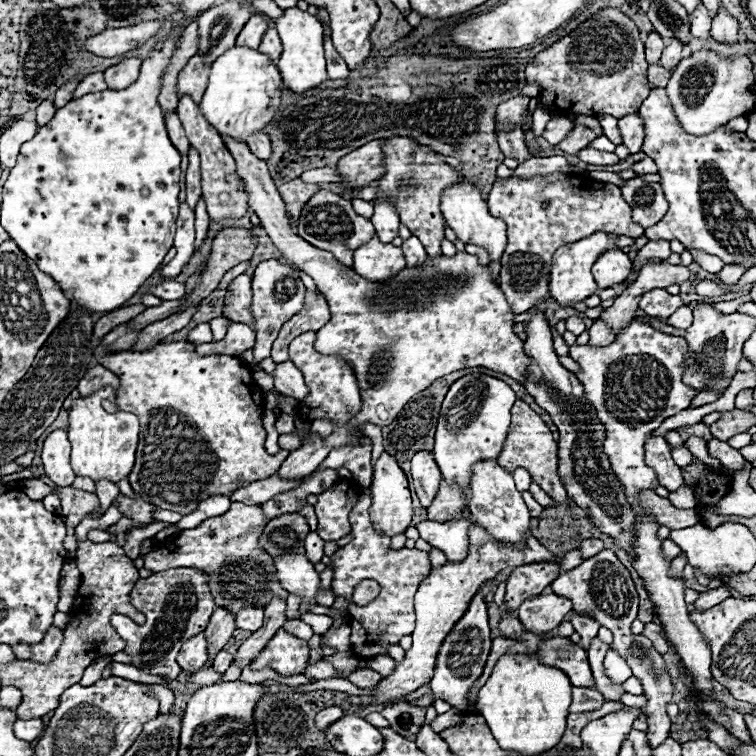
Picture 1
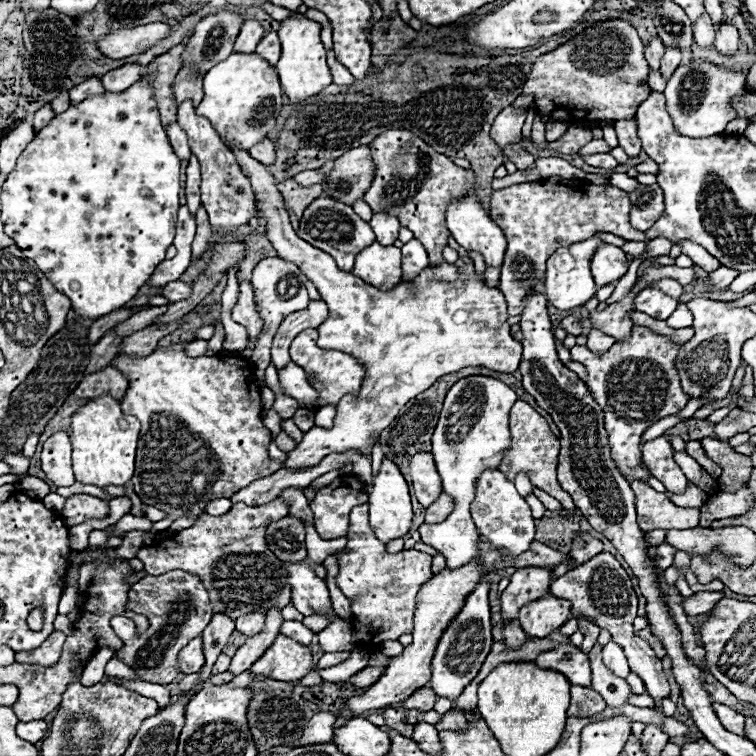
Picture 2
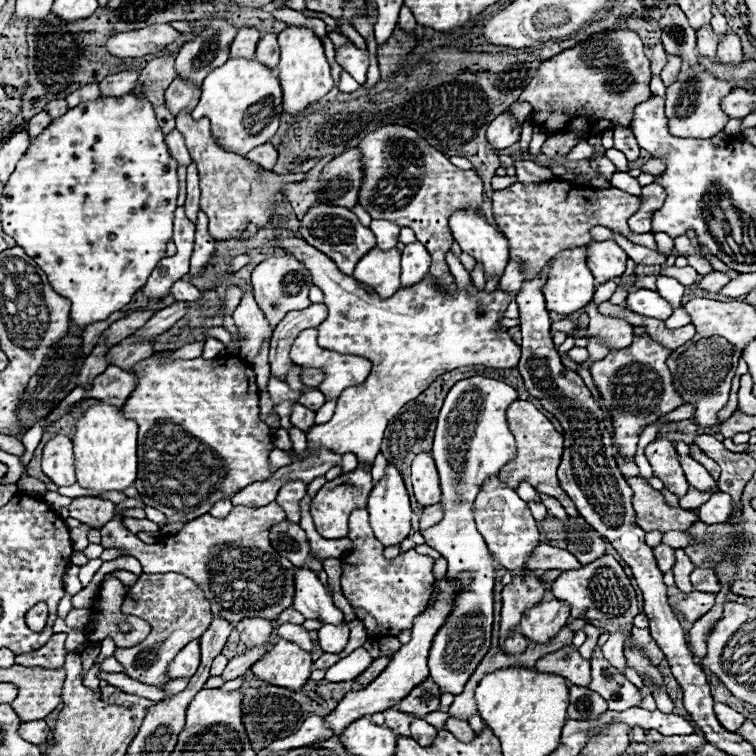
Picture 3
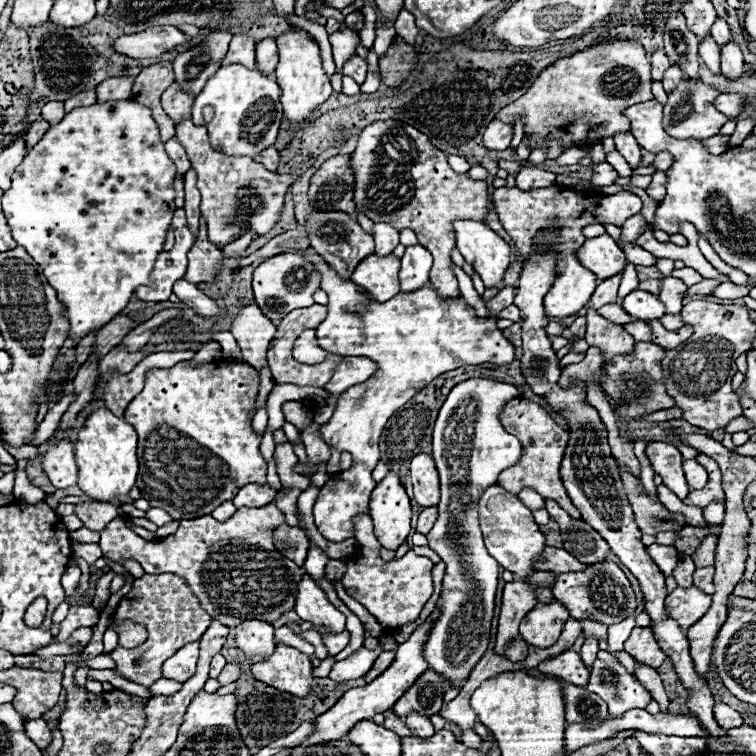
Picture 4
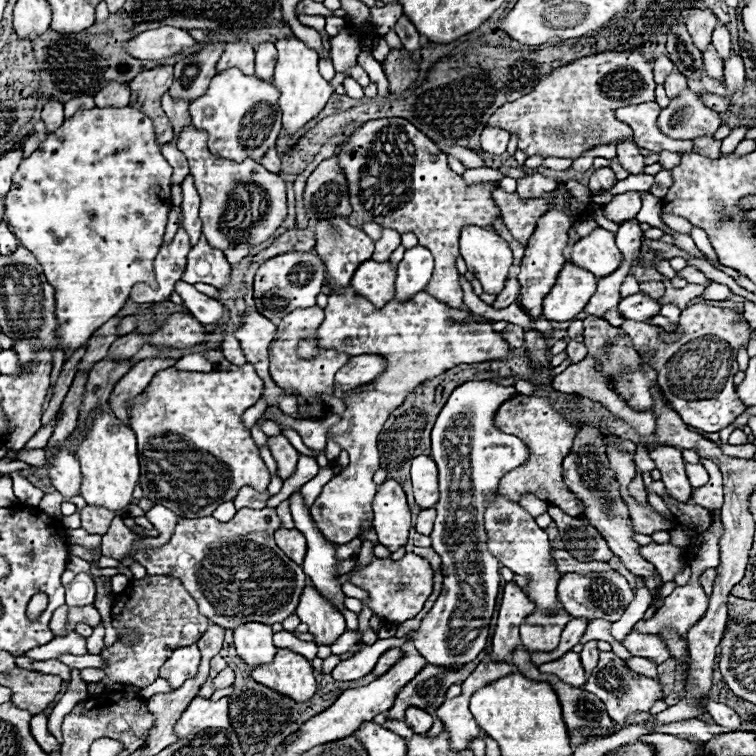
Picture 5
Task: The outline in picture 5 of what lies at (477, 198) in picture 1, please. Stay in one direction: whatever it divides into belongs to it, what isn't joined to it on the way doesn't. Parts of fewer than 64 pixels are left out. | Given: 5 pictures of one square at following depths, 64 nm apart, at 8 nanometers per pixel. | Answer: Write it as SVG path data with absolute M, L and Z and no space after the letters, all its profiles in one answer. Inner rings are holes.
M462 226L460 230L460 254L466 266L482 282L484 292L498 294L508 280L508 268L512 266L512 250L494 230L480 226Z

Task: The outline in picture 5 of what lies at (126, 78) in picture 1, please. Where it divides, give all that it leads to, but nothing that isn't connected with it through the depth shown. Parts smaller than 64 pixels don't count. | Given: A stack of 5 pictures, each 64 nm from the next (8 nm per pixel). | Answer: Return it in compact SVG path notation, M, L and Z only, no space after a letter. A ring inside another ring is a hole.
M108 82L96 92L96 106L126 106L130 104L130 88L126 82Z

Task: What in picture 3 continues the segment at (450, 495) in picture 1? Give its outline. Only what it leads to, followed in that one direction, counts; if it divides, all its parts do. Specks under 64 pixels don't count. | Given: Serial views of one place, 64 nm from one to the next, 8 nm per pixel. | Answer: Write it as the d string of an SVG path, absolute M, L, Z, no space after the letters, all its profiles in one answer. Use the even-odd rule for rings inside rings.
M442 502L434 504L434 506L428 506L424 508L424 514L420 518L420 530L424 530L426 526L434 526L436 522L440 522L444 516L444 508L442 508Z

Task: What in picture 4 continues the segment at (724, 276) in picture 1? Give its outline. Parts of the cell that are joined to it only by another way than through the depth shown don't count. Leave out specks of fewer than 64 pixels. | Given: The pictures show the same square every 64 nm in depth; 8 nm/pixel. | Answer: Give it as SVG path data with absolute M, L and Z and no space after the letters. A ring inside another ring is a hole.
M704 278L702 282L690 286L686 294L712 294L718 284L720 284L720 280L716 280L716 278Z

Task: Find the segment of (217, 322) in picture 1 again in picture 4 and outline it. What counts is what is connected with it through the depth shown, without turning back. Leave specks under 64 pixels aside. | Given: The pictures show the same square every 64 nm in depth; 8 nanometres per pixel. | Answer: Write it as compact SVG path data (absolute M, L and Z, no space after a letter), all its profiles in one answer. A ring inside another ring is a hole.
M206 342L202 344L202 348L196 352L196 356L190 360L190 362L210 362L214 360L218 353L221 351L220 344L218 342Z

